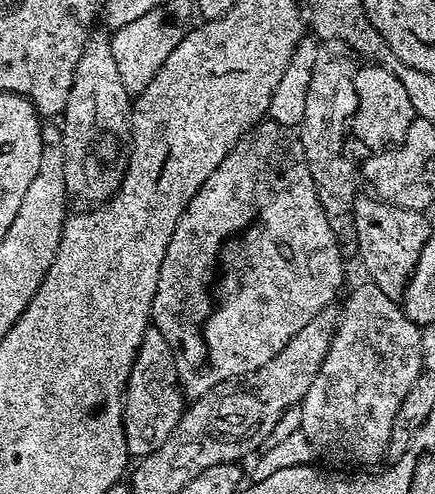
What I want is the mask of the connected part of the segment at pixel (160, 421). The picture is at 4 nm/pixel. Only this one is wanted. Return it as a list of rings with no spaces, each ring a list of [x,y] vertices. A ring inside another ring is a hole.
[[[148,329],[132,360],[122,394],[123,438],[128,455],[135,460],[157,452],[161,444],[169,440],[185,409],[185,398],[173,373],[172,363],[168,355],[167,358],[163,355],[167,350],[166,340],[163,332]]]

